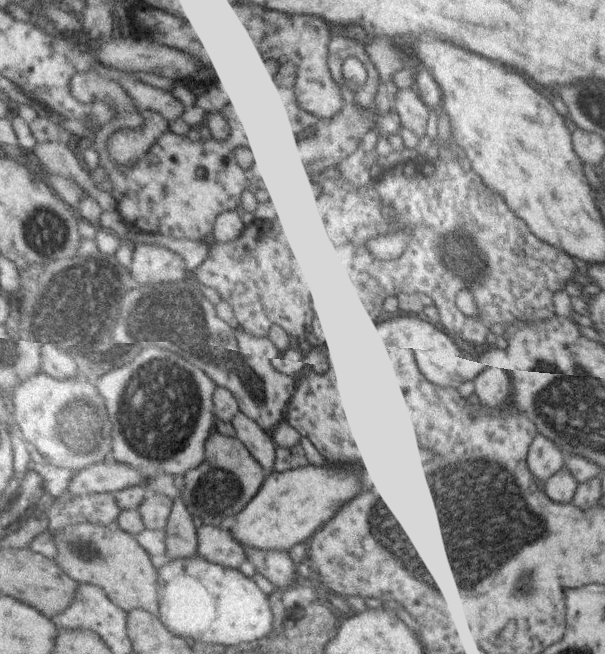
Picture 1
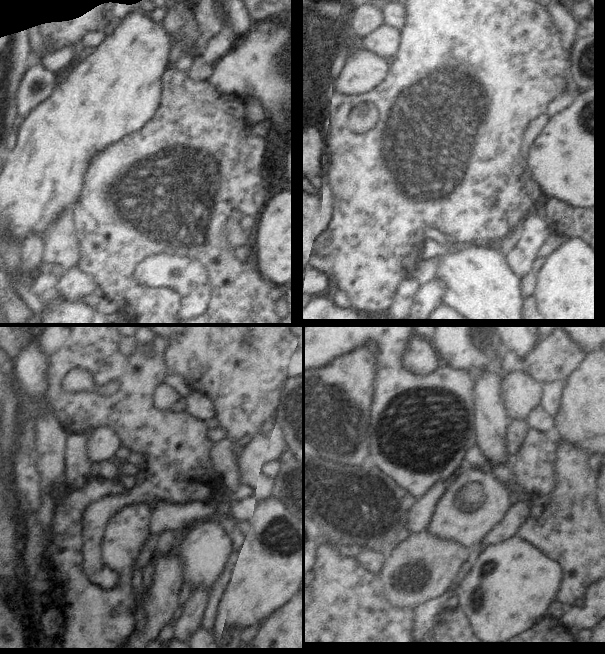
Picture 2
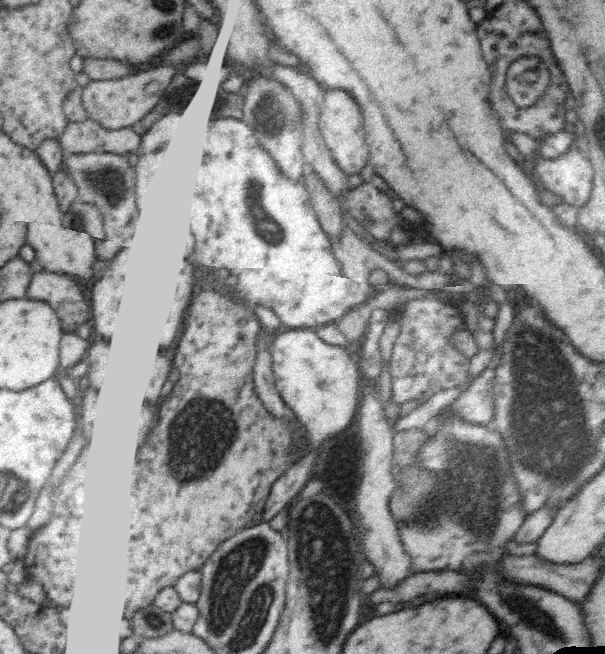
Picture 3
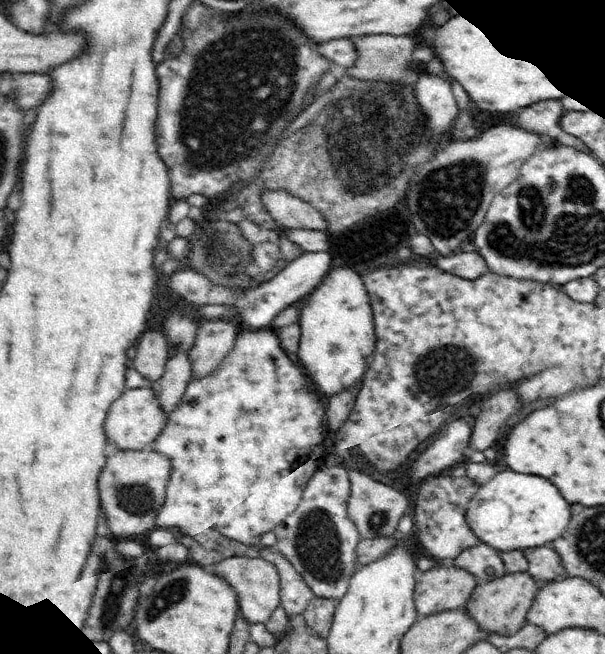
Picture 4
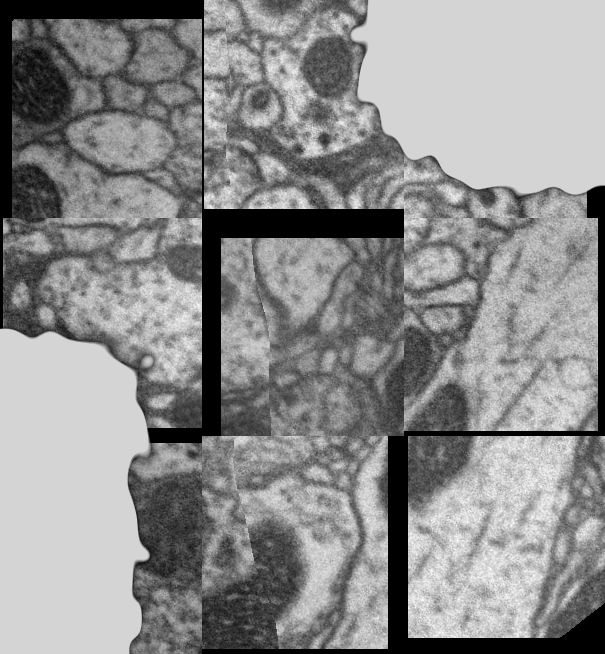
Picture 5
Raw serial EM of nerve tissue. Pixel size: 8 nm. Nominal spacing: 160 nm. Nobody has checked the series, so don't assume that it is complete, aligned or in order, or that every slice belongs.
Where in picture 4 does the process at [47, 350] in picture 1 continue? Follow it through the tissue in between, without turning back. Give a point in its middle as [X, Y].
[297, 595]

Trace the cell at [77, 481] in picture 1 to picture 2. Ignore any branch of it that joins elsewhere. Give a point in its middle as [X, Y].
[491, 418]

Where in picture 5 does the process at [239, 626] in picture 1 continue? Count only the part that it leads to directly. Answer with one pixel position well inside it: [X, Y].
[118, 142]

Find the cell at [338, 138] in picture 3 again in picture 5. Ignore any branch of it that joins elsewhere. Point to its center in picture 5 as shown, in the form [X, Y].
[429, 267]

